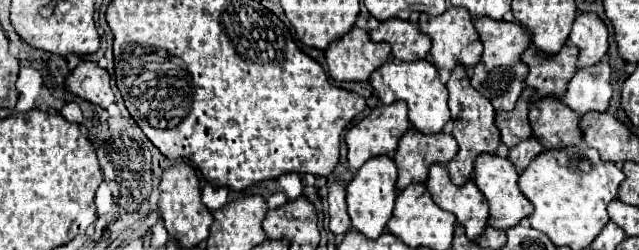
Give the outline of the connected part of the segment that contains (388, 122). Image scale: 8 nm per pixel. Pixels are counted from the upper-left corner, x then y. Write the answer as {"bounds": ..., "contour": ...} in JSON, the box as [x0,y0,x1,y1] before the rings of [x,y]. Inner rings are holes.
{"bounds":[346,101,410,171],"contour":[[[396,101],[396,105],[382,105],[376,107],[366,119],[362,119],[360,123],[356,123],[348,133],[346,133],[346,145],[348,145],[348,165],[352,171],[360,169],[368,159],[378,157],[378,155],[388,155],[394,157],[394,151],[398,147],[400,137],[410,129],[410,121],[408,121],[408,109],[404,105],[404,101]]]}

